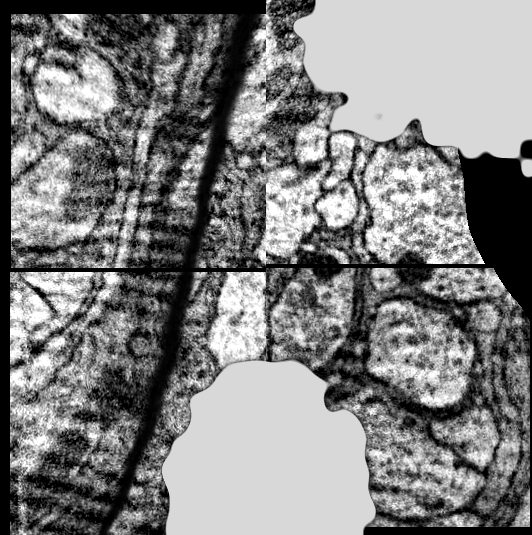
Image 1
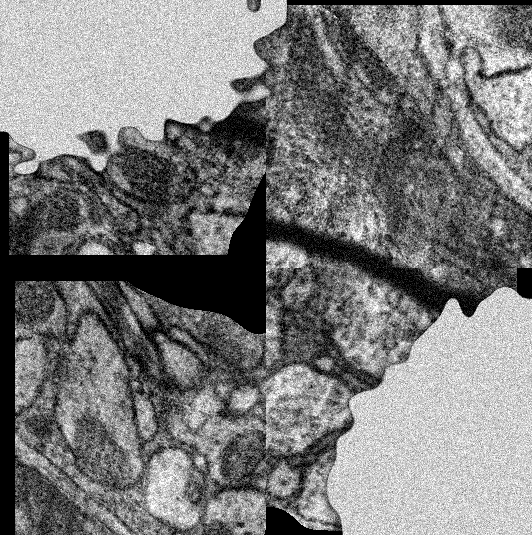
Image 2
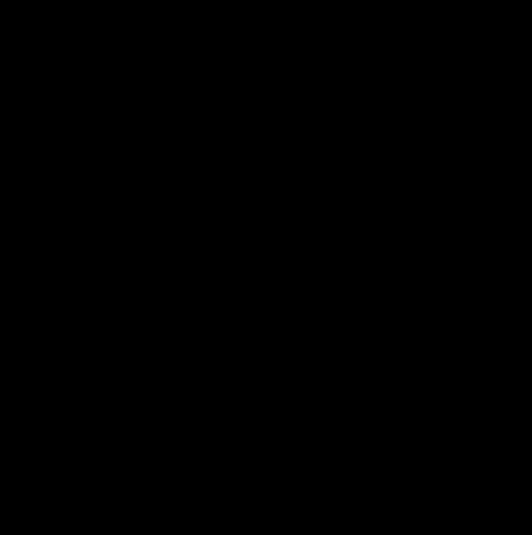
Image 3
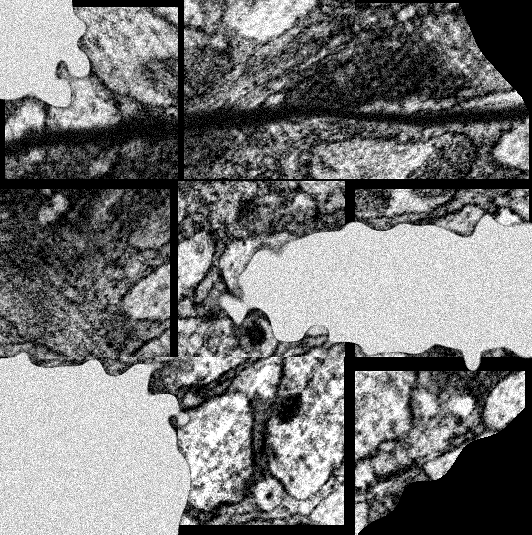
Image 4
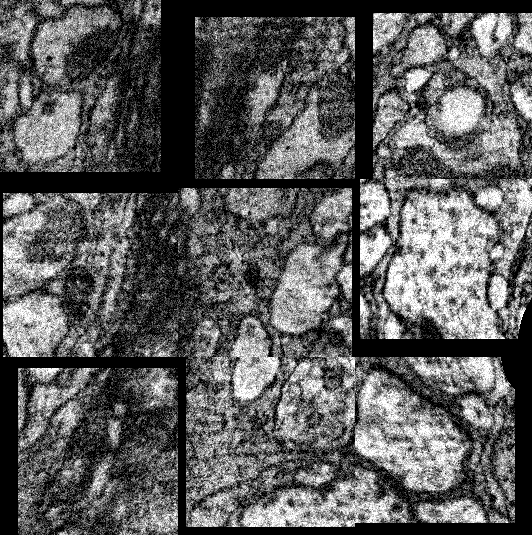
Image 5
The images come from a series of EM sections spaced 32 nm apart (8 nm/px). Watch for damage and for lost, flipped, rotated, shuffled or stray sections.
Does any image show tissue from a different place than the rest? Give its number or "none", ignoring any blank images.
none

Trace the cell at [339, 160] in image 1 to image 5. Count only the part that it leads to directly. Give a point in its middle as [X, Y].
[374, 205]

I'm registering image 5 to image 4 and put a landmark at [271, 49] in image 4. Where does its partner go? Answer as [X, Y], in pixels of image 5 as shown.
[83, 150]

